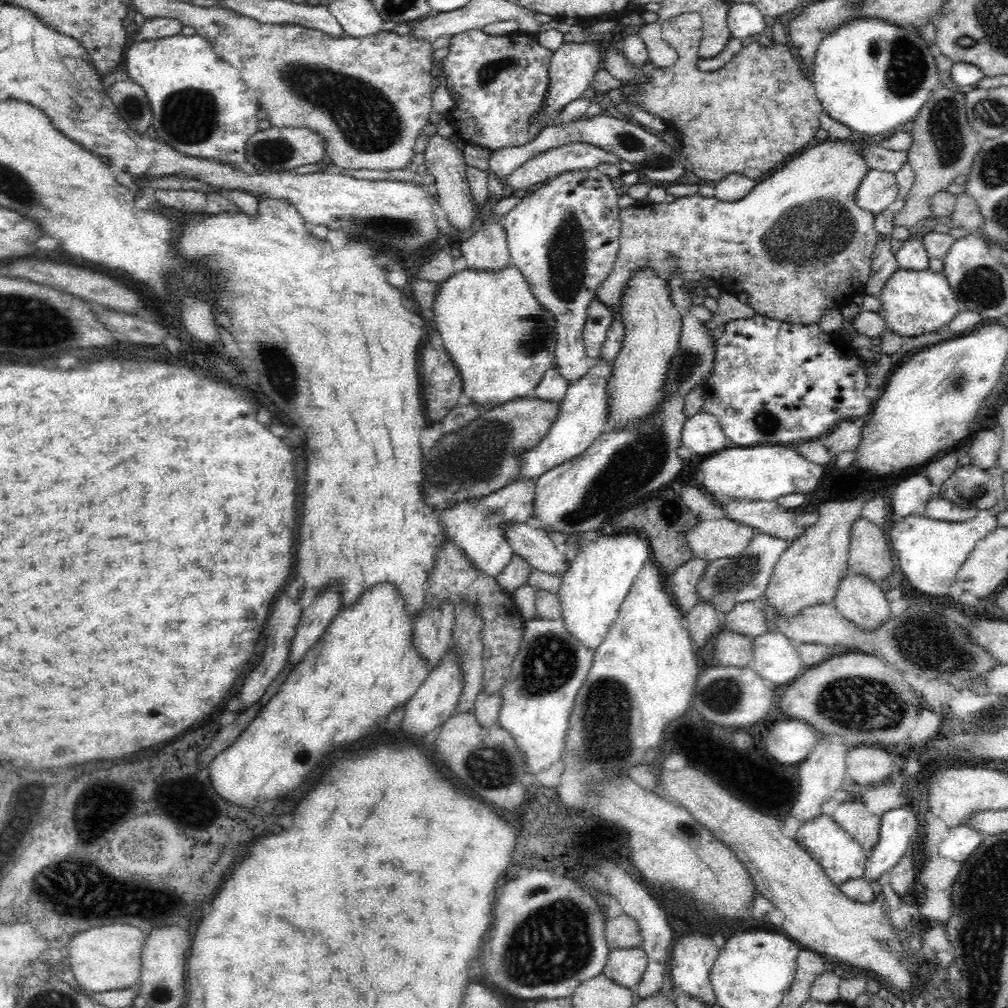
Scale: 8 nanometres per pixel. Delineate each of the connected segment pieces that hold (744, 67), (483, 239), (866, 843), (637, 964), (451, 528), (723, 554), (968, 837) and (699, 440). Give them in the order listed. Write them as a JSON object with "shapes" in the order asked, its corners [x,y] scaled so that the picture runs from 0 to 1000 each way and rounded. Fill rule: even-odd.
{"shapes":[[[[677,13],[661,20],[658,24],[659,40],[672,50],[672,61],[665,67],[649,66],[644,59],[627,64],[627,61],[623,61],[615,49],[607,44],[595,43],[599,51],[598,69],[615,81],[617,96],[625,104],[631,104],[633,108],[659,119],[663,127],[675,132],[676,151],[683,156],[684,167],[690,177],[710,181],[726,172],[752,177],[770,167],[782,155],[788,155],[804,139],[809,139],[813,127],[813,113],[817,109],[811,99],[807,83],[796,75],[781,45],[770,43],[764,48],[754,48],[746,41],[746,46],[740,46],[726,60],[726,67],[718,67],[718,73],[696,73],[690,64],[696,36],[697,20],[694,14]],[[638,76],[641,81],[630,83]]],[[[496,221],[484,223],[480,228],[457,239],[455,247],[466,267],[495,269],[508,261],[503,245],[503,232]]],[[[851,793],[824,799],[821,803],[828,816],[853,836],[857,848],[863,847],[871,836],[874,811],[861,806]]],[[[636,939],[611,941],[603,946],[598,965],[611,976],[629,981],[642,957],[642,948]]],[[[528,475],[508,476],[486,492],[468,495],[468,499],[455,498],[452,502],[440,504],[436,508],[443,533],[446,533],[446,537],[455,546],[463,550],[476,568],[492,575],[506,560],[509,547],[500,533],[500,522],[508,518],[520,519],[530,512],[531,484],[532,477]]],[[[716,514],[693,517],[680,529],[680,534],[688,554],[706,557],[734,551],[752,529],[754,526]]],[[[957,817],[940,822],[940,829],[930,835],[929,847],[944,855],[958,853],[973,836],[975,828]]],[[[692,409],[678,421],[677,439],[688,450],[706,450],[716,446],[720,436],[713,418],[705,410]]]]}

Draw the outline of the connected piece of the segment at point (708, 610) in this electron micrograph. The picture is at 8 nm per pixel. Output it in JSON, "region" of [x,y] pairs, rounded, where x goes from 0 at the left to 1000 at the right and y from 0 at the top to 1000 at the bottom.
{"region":[[[693,595],[680,613],[680,623],[688,637],[689,646],[698,643],[702,635],[713,629],[716,614],[705,599]]]}

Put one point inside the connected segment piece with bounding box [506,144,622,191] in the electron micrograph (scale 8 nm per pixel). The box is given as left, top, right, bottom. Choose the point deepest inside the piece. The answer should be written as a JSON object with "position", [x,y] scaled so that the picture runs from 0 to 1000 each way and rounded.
{"position":[567,155]}

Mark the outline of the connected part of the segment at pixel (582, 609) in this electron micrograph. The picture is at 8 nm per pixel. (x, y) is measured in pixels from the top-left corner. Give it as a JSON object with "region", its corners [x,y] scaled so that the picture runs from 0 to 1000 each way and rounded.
{"region":[[[601,532],[593,538],[581,538],[577,548],[573,550],[573,556],[565,562],[565,564],[558,573],[558,579],[554,585],[553,592],[557,601],[556,612],[561,617],[563,627],[573,632],[577,640],[581,640],[587,647],[597,639],[599,631],[603,628],[605,621],[611,616],[618,595],[623,592],[633,568],[639,563],[641,556],[646,555],[645,541],[642,535],[635,536],[633,532]]]}

